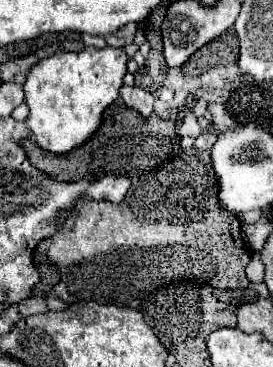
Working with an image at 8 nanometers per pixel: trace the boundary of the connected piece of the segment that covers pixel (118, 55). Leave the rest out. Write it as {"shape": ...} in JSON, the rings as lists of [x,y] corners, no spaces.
{"shape":[[[106,46],[106,48],[86,48],[82,52],[58,52],[32,66],[24,82],[26,104],[30,108],[26,126],[32,130],[38,146],[52,154],[66,154],[84,144],[100,128],[104,110],[116,102],[118,88],[122,86],[122,78],[128,72],[126,62],[128,56],[124,54],[122,48]]]}

